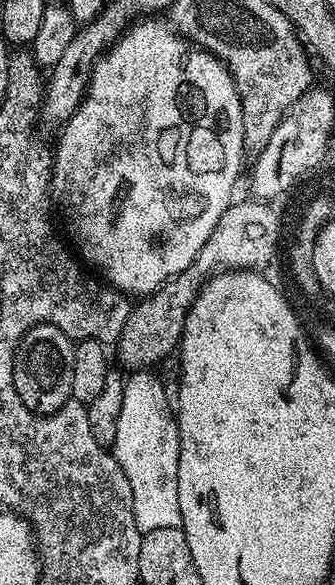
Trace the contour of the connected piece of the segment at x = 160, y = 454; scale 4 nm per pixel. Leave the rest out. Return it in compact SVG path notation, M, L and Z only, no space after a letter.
M142 370L132 373L125 381L123 390L123 410L119 410L119 426L115 429L115 442L112 446L113 457L119 462L127 482L131 482L135 522L142 534L151 530L180 528L179 510L179 450L181 439L177 429L177 418L171 396L165 393L165 384L156 376L156 371Z

